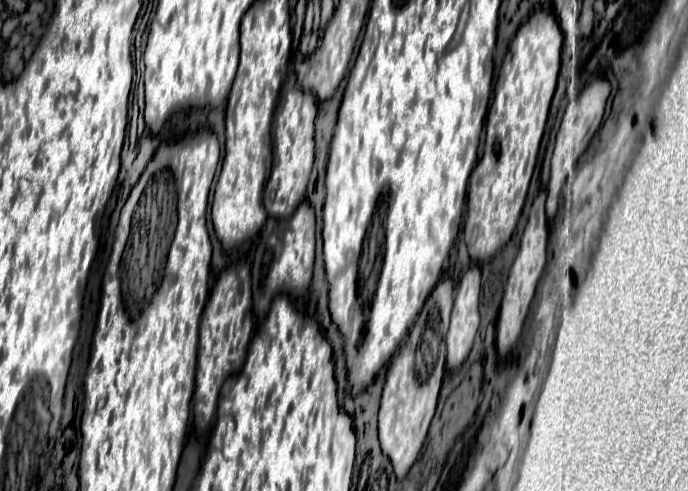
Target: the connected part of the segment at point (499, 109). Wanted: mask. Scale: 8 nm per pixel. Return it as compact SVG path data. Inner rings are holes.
M546 8L534 10L518 28L504 56L494 98L486 116L484 154L478 160L468 182L464 244L470 258L492 258L510 238L520 218L528 182L534 172L540 140L544 134L548 108L560 70L562 34L554 14Z

